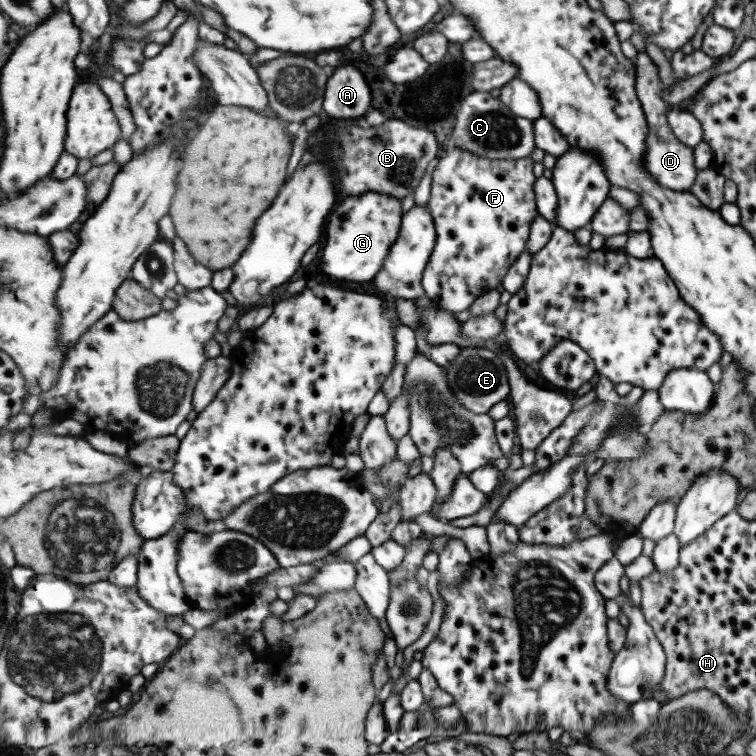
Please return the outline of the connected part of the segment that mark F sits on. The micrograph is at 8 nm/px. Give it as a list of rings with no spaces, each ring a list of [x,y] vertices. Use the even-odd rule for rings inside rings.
[[[452,146],[434,172],[432,195],[428,202],[436,221],[436,248],[424,270],[426,296],[432,297],[441,308],[451,312],[465,312],[481,295],[504,283],[512,264],[527,249],[532,222],[540,212],[536,197],[536,163],[532,156],[520,159],[492,159],[477,156],[469,150]]]

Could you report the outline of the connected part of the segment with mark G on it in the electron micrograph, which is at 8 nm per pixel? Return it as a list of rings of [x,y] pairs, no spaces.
[[[371,191],[342,199],[330,215],[326,228],[327,248],[323,250],[323,258],[318,256],[317,259],[322,270],[325,274],[359,284],[373,281],[400,238],[403,218],[403,202],[391,195]]]

